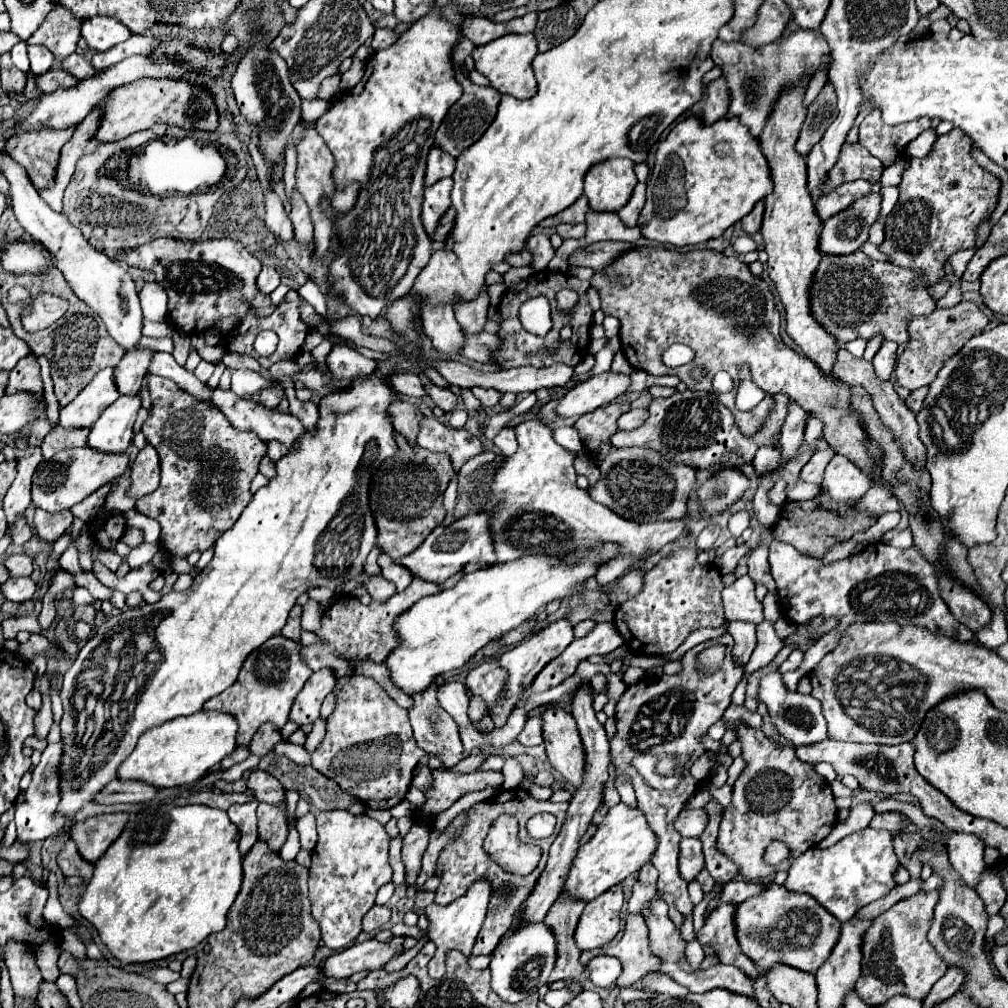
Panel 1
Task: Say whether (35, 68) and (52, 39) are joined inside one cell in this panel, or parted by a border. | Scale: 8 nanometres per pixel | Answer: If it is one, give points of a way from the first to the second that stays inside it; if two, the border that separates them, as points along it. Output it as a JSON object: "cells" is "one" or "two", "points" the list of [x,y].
{"cells":"two","points":[[27,45],[44,45],[48,50],[51,50],[51,53],[55,54],[55,62],[53,63],[52,68]]}

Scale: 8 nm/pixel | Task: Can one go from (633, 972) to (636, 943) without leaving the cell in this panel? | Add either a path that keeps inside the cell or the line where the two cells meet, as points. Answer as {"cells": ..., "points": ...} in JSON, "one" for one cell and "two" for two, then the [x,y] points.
{"cells":"one","points":[[636,958]]}

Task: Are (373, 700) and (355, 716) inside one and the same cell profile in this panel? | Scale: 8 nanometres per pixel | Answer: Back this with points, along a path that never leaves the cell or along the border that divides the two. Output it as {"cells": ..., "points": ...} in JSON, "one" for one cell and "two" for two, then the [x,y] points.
{"cells":"one","points":[[365,707]]}

